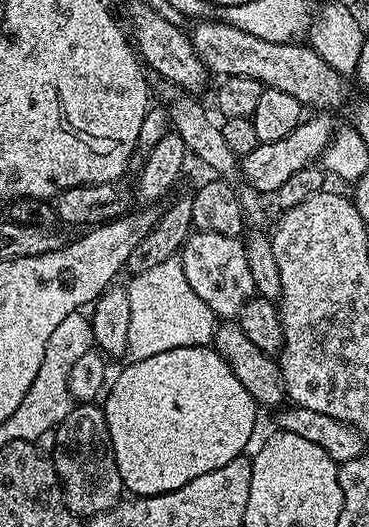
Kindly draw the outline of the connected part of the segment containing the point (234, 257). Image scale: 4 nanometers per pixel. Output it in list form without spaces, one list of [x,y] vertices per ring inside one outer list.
[[[200,231],[190,232],[181,246],[179,260],[183,275],[187,275],[187,283],[191,283],[191,291],[195,291],[195,295],[199,295],[199,299],[211,307],[214,317],[240,318],[242,307],[254,296],[255,290],[251,270],[247,267],[247,251],[238,238]]]

